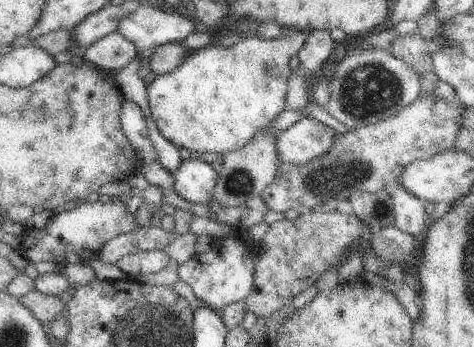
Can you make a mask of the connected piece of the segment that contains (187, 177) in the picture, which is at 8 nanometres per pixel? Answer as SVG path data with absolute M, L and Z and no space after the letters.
M189 158L182 161L173 178L175 191L188 202L209 203L213 198L218 173L204 160Z

